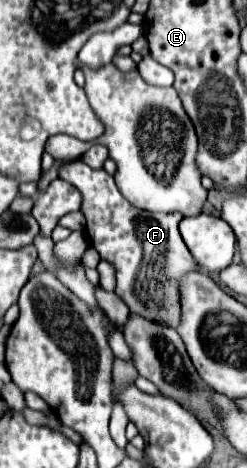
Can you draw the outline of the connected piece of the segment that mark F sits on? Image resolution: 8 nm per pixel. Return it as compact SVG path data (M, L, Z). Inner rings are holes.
M82 160L62 166L58 178L74 184L82 192L86 234L98 254L116 266L116 296L124 300L130 312L178 328L182 316L182 306L178 304L178 280L186 272L200 270L178 232L182 214L150 214L134 208L116 188L114 176L102 168L94 170Z

